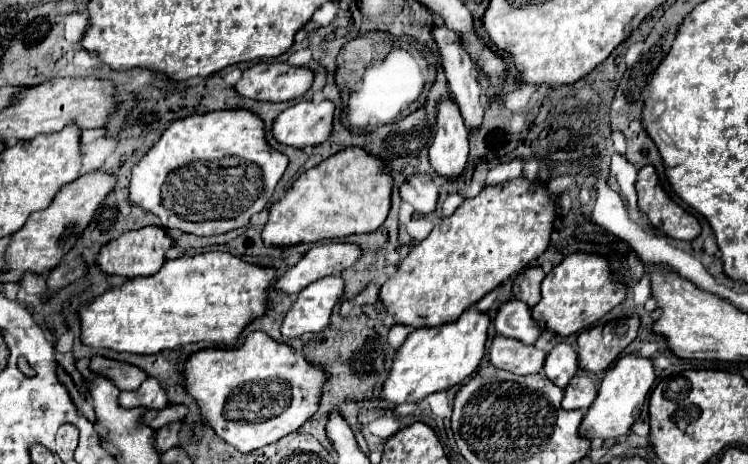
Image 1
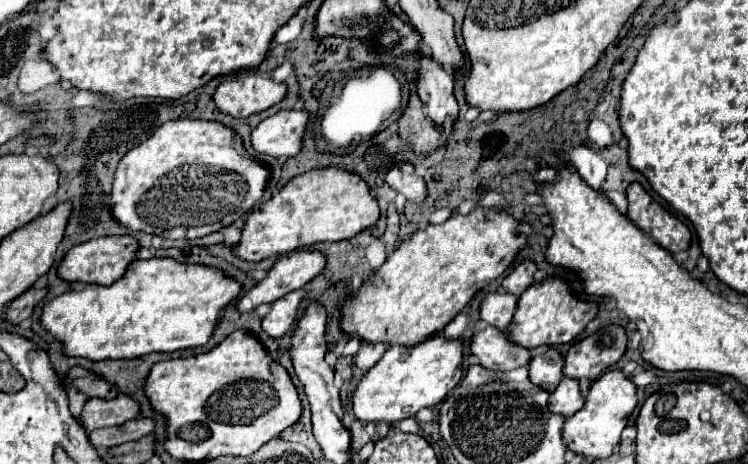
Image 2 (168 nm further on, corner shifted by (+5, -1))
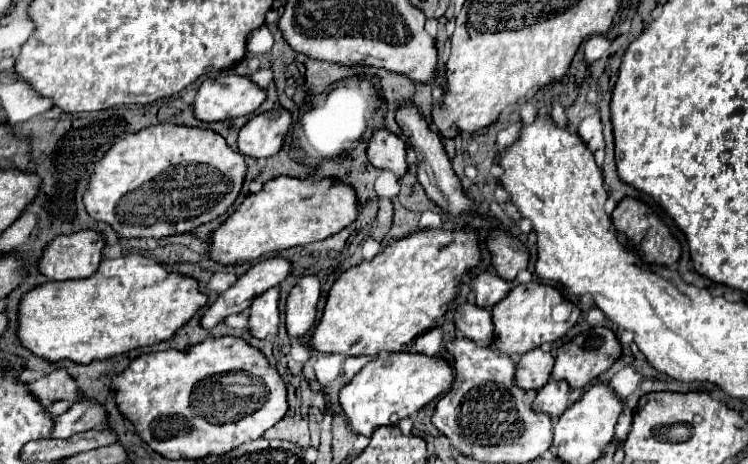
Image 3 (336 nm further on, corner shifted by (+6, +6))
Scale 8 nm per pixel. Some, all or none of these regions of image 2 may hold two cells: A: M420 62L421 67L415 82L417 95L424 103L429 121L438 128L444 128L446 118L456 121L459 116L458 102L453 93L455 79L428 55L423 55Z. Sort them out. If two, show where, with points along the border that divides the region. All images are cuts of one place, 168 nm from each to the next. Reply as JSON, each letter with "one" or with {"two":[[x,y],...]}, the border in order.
{"A":"one"}

